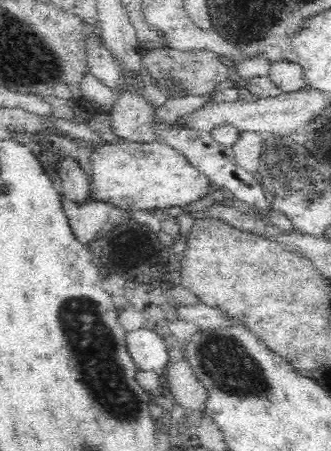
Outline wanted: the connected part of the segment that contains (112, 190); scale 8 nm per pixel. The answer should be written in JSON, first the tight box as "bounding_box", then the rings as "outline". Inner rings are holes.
{"bounding_box":[85,142,212,211],"outline":[[[161,142],[107,143],[93,149],[85,166],[90,177],[90,198],[111,202],[123,211],[185,207],[212,192],[211,179],[207,175],[191,165],[175,147]]]}

